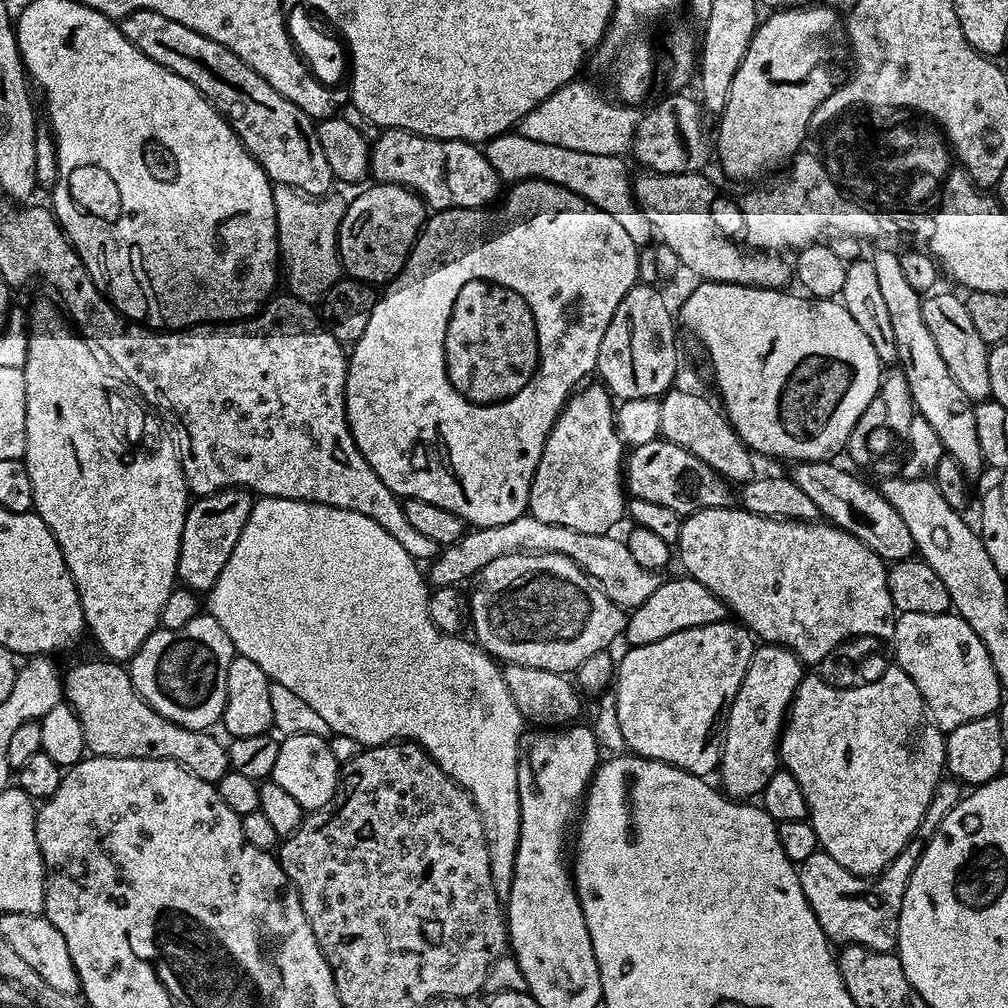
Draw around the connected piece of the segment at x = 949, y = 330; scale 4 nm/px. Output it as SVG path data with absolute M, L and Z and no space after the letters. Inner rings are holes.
M933 291L924 300L922 318L926 318L926 326L930 329L950 374L954 374L954 382L962 386L962 394L966 394L966 398L973 402L983 402L990 397L990 345L978 338L978 330L970 319L970 310L966 310L964 300L952 292L940 291Z

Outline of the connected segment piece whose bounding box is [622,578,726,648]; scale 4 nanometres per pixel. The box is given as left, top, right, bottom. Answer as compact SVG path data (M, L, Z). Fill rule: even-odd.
M691 578L684 580L665 579L642 602L642 606L631 609L627 617L623 639L633 648L646 646L650 642L662 642L662 638L670 638L670 634L678 634L678 630L690 630L694 626L706 626L707 624L719 624L725 619L726 609L722 601L713 592L706 590L702 582Z

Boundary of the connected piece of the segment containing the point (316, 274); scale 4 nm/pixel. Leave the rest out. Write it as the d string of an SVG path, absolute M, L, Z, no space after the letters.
M273 184L276 237L280 243L282 276L288 279L287 291L305 304L315 305L342 279L340 254L336 250L345 201L336 194L307 196L285 184Z

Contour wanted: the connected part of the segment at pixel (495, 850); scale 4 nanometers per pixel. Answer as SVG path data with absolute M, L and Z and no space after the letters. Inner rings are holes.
M262 496L253 503L250 518L246 518L246 526L230 554L226 558L226 566L222 566L222 574L218 574L215 586L207 593L207 611L226 630L233 649L239 655L250 658L250 662L258 662L267 674L269 681L286 686L286 690L294 690L310 710L315 710L330 726L337 736L354 738L361 746L376 748L380 744L393 742L411 742L419 744L428 756L455 784L461 784L467 792L472 793L472 801L482 818L482 826L486 834L486 846L490 854L490 876L494 878L494 890L502 898L506 898L512 889L514 866L520 841L520 799L518 798L518 762L520 761L520 738L522 735L522 717L510 690L504 681L501 665L489 656L479 644L471 639L463 640L460 634L440 632L438 626L430 618L428 597L430 584L422 571L421 565L413 556L406 554L399 544L374 518L366 518L366 514L358 514L354 510L342 510L329 504L315 504L305 500L291 500L277 496Z

